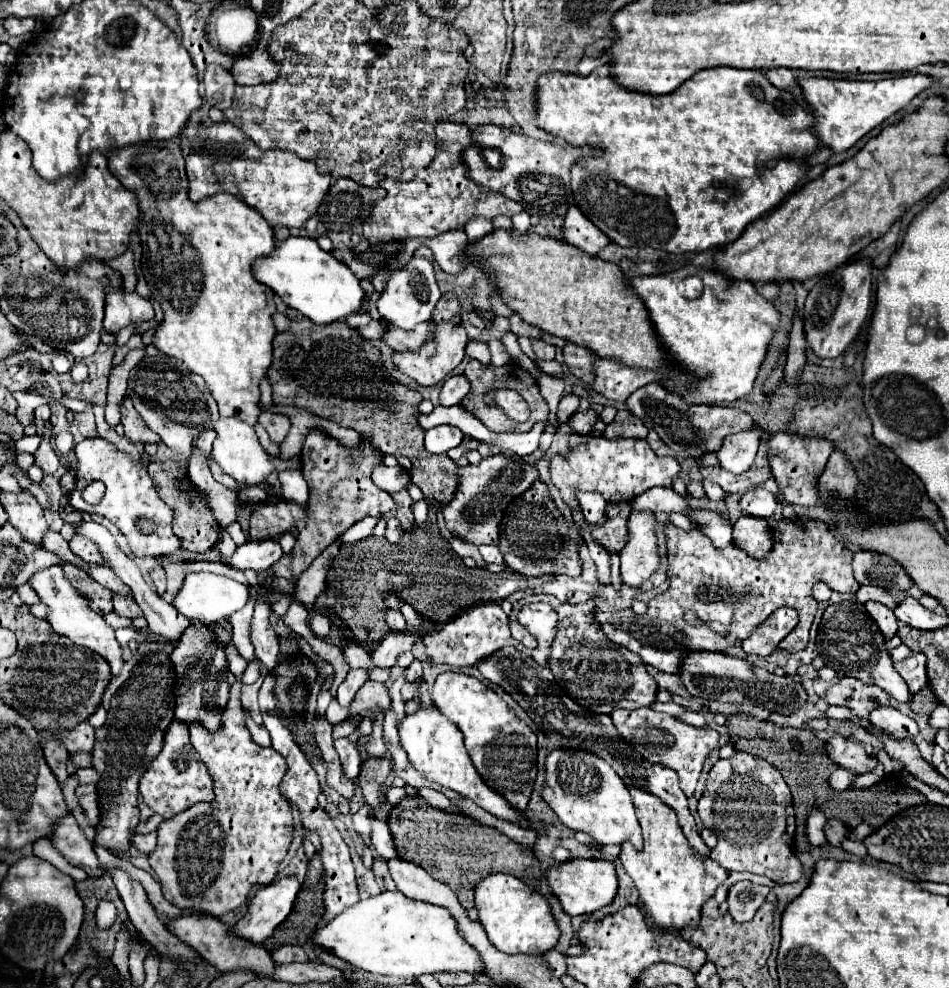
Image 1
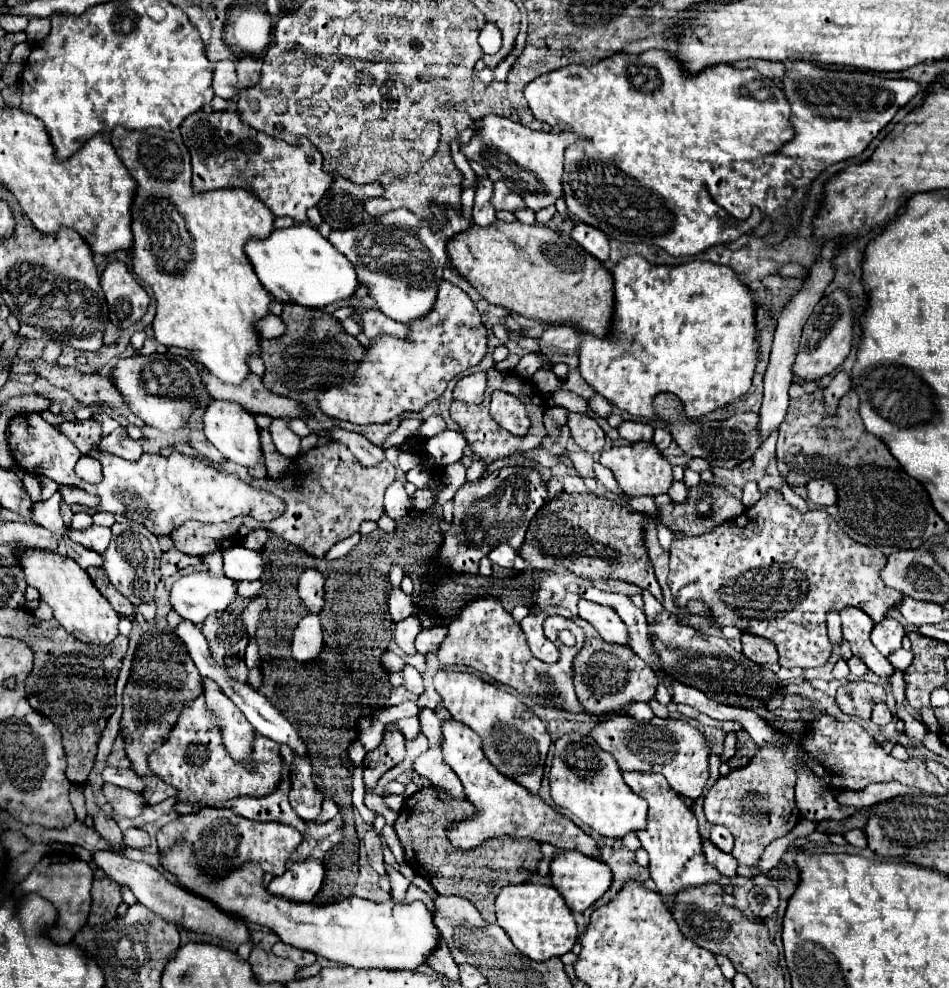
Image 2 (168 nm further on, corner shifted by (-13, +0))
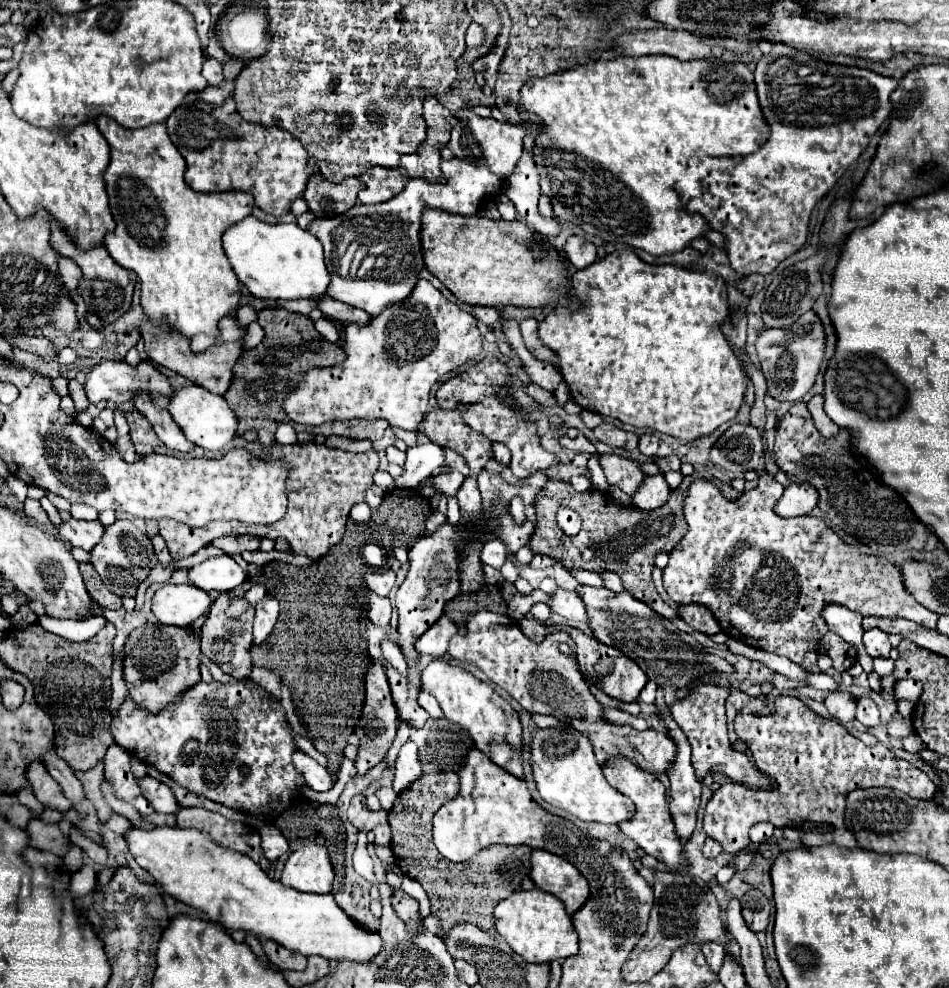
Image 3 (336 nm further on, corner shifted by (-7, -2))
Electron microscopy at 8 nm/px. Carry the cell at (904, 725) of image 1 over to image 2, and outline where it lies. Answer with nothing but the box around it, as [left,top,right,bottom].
[870,704,892,726]

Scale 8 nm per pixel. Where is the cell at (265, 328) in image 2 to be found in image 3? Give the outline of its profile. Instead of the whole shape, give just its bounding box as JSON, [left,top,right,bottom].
[220,316,248,342]

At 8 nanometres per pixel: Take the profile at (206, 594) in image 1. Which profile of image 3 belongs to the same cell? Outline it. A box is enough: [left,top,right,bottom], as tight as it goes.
[152,584,212,626]

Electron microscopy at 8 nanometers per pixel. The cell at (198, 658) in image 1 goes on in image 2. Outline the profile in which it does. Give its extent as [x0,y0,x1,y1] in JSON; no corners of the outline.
[202,612,250,682]

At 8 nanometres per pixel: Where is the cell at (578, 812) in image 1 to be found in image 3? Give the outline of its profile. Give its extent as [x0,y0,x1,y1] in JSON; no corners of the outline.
[530,728,634,824]

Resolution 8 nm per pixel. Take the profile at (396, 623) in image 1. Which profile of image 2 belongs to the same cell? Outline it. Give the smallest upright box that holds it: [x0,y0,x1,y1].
[388,588,412,620]

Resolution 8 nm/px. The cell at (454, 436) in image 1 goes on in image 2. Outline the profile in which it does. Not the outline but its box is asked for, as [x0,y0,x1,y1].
[422,430,466,470]

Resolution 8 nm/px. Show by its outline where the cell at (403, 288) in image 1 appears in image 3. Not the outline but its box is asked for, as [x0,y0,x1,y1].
[310,158,502,316]

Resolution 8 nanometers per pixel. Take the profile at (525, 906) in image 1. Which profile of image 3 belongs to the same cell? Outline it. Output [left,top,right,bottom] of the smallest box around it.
[494,890,578,962]

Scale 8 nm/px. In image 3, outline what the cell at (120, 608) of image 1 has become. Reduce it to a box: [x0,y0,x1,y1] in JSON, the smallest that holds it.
[90,520,158,598]

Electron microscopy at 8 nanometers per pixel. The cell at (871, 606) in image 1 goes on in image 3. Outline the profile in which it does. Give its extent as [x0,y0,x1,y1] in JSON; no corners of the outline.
[864,628,890,658]

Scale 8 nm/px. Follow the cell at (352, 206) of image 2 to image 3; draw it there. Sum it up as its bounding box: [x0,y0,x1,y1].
[304,174,362,218]

